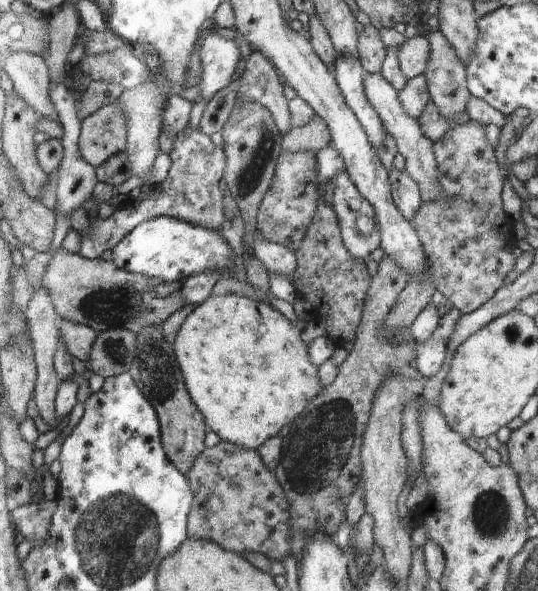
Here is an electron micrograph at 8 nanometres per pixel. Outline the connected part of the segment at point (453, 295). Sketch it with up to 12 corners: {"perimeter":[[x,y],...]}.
{"perimeter":[[476,121],[433,143],[440,197],[412,220],[462,314],[514,265],[502,173]]}

